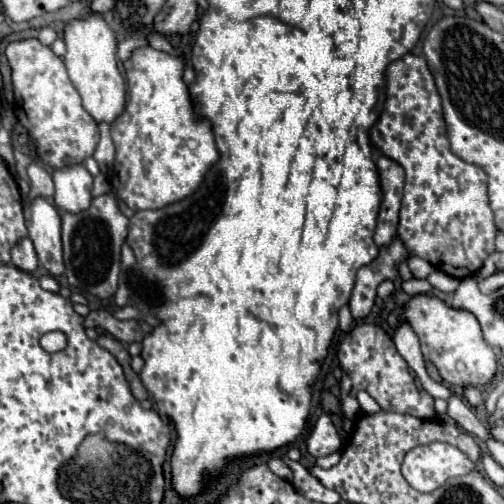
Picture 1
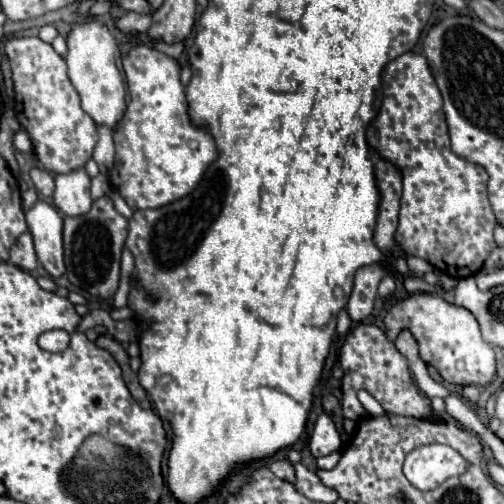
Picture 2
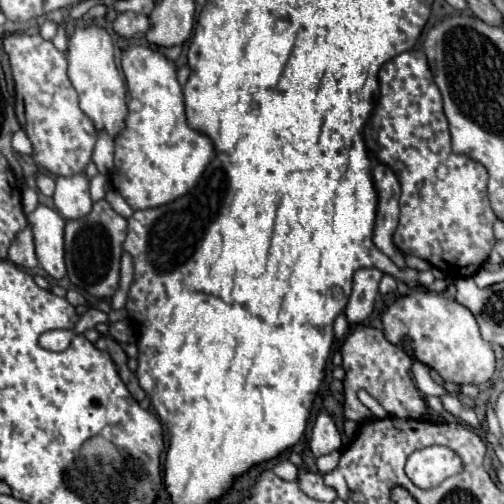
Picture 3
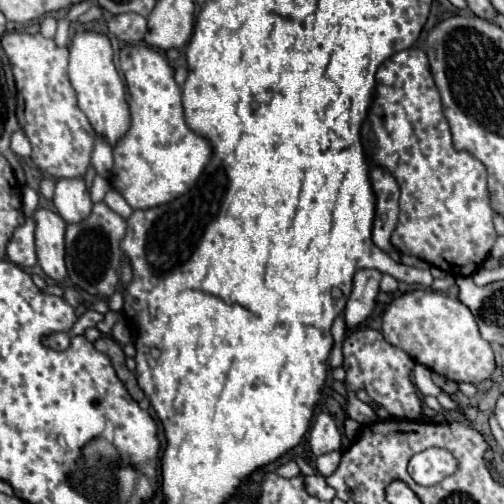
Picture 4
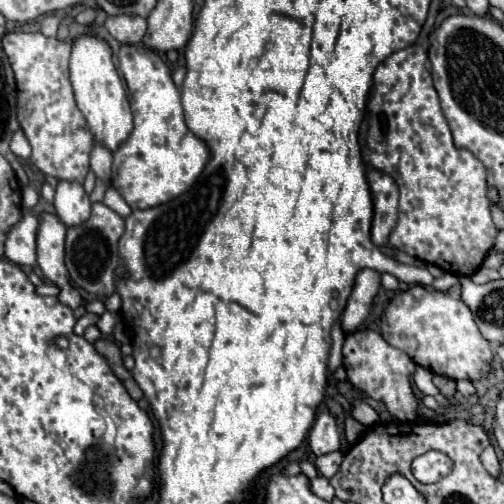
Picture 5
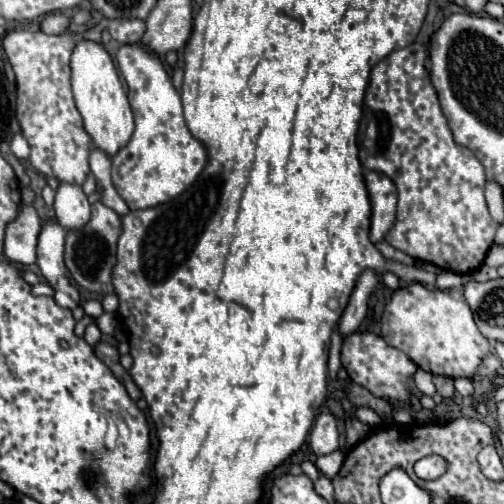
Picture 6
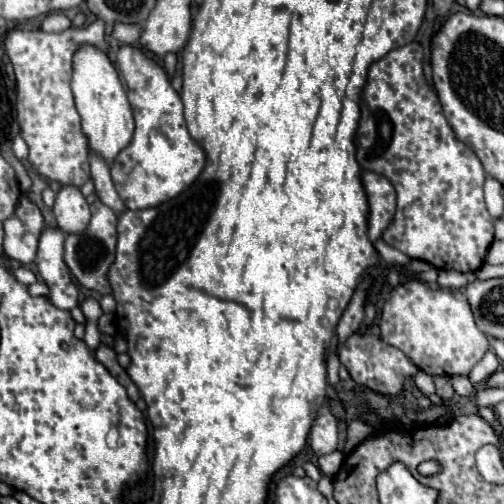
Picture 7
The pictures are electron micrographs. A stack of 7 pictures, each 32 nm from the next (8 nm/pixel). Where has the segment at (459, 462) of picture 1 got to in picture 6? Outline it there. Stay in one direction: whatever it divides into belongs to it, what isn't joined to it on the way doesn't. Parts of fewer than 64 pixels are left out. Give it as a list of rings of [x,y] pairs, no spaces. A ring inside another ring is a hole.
[[[428,456],[428,458],[422,458],[420,462],[416,462],[414,470],[416,470],[418,478],[434,480],[434,478],[438,478],[438,476],[444,474],[446,464],[444,464],[444,460],[440,456]]]

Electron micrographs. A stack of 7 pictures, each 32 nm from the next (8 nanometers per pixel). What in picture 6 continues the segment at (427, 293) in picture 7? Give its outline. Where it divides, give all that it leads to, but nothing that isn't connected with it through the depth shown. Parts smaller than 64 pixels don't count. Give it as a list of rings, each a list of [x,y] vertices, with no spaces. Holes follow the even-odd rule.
[[[410,282],[408,286],[392,292],[392,298],[384,306],[384,314],[382,314],[382,338],[386,344],[402,350],[422,370],[450,378],[460,378],[460,376],[472,378],[476,366],[482,362],[484,356],[490,354],[488,338],[478,330],[466,300],[452,298],[450,292],[446,290],[430,290],[420,282]]]

